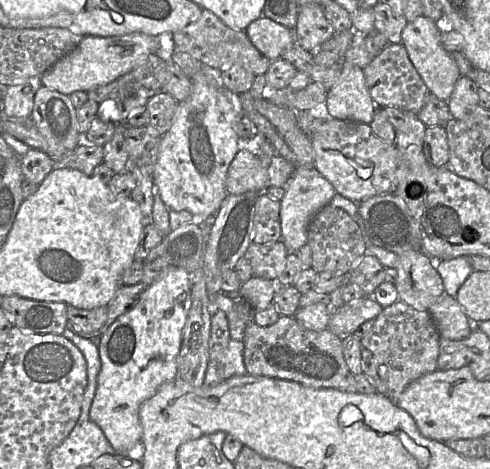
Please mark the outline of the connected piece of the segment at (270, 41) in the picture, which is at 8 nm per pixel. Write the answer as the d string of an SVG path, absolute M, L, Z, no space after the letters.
M265 16L251 22L245 32L252 44L271 61L280 59L282 53L297 41L296 31Z

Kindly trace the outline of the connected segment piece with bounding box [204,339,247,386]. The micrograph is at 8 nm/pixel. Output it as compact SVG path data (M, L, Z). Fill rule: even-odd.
M230 340L227 349L215 360L210 360L204 384L215 386L233 377L247 374L244 363L244 342Z

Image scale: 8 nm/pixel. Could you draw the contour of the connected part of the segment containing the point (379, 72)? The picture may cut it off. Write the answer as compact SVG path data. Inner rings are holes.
M389 43L363 71L372 100L379 108L394 107L417 115L430 93L402 43Z

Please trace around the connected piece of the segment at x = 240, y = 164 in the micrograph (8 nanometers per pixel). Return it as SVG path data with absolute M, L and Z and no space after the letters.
M240 149L229 166L226 190L228 195L261 193L269 188L268 180L268 170L259 157L247 149Z

